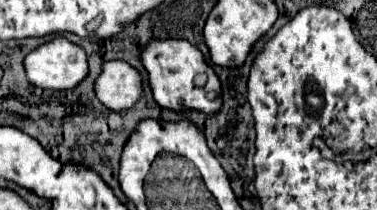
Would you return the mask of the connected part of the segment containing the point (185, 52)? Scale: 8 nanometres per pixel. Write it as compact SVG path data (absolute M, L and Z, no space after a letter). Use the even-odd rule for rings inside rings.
M150 39L142 49L140 61L148 71L150 89L160 107L168 107L174 111L198 109L202 113L216 113L220 109L220 79L204 61L200 49L186 39Z

